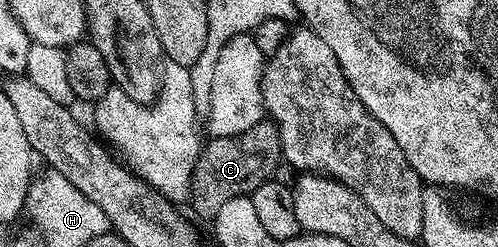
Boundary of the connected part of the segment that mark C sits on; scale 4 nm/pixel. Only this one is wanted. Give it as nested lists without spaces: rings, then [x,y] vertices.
[[[271,120],[258,122],[250,127],[250,131],[242,131],[242,135],[211,138],[201,148],[200,158],[194,167],[190,206],[192,205],[193,211],[200,217],[214,218],[222,208],[222,203],[235,197],[251,195],[263,181],[269,180],[275,174],[272,172],[279,165],[282,165],[280,136]]]

